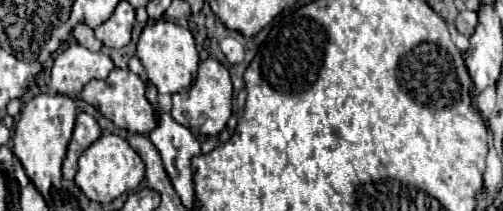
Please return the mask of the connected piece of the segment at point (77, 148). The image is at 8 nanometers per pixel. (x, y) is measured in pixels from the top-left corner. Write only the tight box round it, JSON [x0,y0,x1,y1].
[62,112,102,180]

